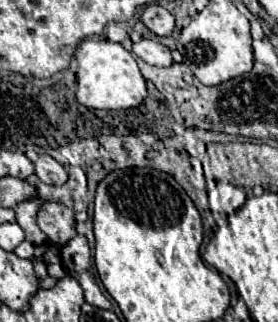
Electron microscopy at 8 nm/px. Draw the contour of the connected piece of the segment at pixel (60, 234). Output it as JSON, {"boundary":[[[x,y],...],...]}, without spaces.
{"boundary":[[[41,202],[39,208],[41,230],[53,244],[65,244],[75,236],[75,216],[73,210],[59,202]]]}

